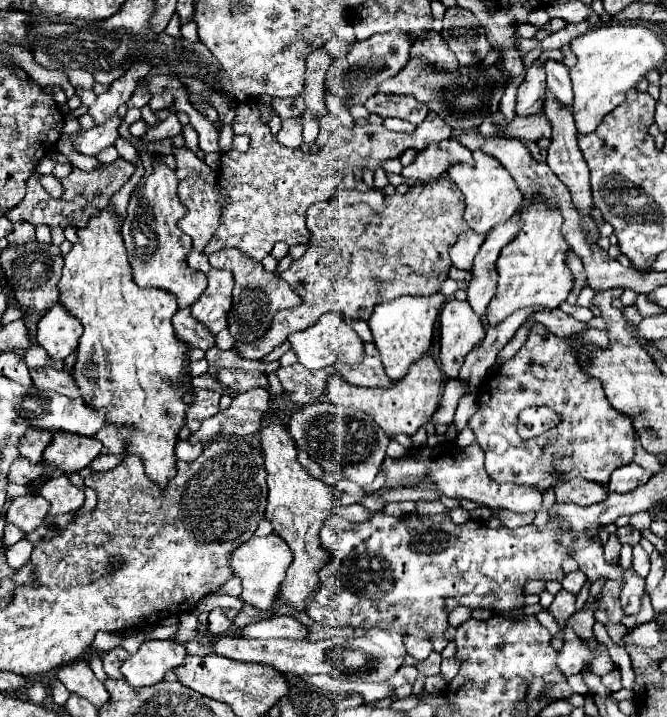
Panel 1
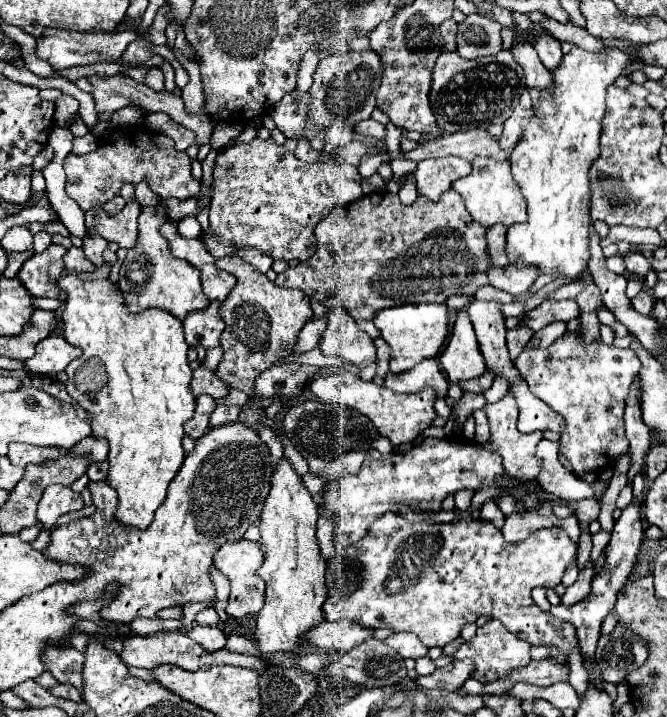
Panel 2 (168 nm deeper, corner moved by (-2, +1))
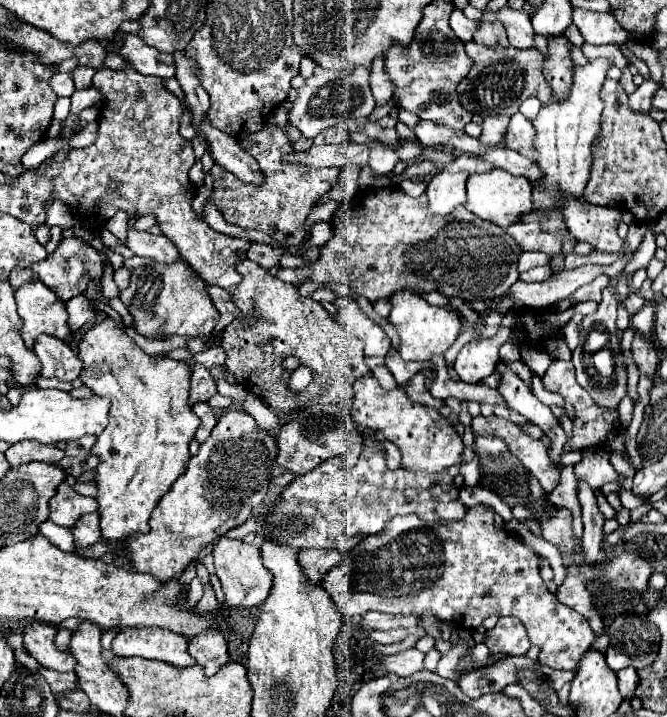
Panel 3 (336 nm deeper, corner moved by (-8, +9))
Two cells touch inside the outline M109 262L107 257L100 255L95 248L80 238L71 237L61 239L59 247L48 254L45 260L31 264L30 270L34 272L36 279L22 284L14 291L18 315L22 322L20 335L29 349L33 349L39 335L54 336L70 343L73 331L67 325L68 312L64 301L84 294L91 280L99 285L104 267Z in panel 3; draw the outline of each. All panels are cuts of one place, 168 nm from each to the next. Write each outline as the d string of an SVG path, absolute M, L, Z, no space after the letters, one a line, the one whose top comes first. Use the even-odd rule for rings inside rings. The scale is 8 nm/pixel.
M63 238L59 247L45 257L45 260L31 264L30 270L34 272L36 279L41 280L46 288L52 290L62 301L71 300L73 297L84 294L89 281L99 285L103 275L104 267L109 259L92 248L80 238Z
M39 279L22 284L14 297L22 325L21 338L29 349L33 349L39 335L54 336L70 343L72 330L68 328L68 312L61 300Z

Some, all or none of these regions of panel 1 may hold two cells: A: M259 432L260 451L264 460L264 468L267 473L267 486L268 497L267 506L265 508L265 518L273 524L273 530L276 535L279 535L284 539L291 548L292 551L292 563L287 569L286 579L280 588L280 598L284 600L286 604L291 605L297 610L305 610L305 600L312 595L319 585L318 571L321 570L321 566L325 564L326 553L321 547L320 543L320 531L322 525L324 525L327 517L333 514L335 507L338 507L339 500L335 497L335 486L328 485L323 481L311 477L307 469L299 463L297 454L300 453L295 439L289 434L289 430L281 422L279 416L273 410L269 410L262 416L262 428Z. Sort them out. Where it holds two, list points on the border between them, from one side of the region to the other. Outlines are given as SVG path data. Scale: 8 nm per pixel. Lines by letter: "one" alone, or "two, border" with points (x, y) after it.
A: one

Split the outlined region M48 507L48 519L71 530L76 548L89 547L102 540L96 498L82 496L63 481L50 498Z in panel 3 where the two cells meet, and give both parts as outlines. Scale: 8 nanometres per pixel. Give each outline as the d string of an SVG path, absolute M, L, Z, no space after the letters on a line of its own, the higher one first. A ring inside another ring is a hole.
M63 481L50 498L48 507L48 519L54 524L70 529L82 515L98 511L98 502L96 498L82 496L73 490L73 486Z
M98 511L89 513L88 515L82 515L76 525L73 525L70 530L76 548L89 547L101 541Z

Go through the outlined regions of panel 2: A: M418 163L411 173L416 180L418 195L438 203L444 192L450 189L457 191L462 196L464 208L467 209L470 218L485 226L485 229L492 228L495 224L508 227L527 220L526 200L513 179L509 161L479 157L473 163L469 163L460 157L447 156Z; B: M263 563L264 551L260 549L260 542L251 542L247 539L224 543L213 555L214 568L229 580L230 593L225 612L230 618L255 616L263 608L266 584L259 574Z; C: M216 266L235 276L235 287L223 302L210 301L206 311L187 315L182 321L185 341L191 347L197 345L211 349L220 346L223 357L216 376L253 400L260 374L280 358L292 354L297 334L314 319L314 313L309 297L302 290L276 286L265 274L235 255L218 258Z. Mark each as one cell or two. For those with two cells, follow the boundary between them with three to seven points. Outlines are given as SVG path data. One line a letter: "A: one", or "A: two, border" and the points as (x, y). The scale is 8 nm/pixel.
A: two, border (472, 163), (470, 172), (460, 177), (451, 186), (452, 188)
B: one
C: two, border (221, 303), (219, 313), (225, 324), (220, 333), (218, 345)

